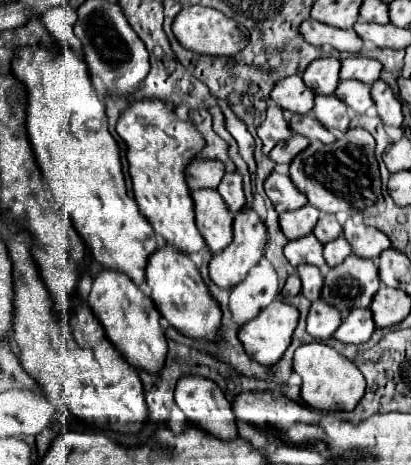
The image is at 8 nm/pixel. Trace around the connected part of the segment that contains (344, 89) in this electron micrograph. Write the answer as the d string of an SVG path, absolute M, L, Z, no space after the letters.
M341 80L335 90L335 96L343 100L353 114L365 114L367 108L373 106L371 86L359 80Z

